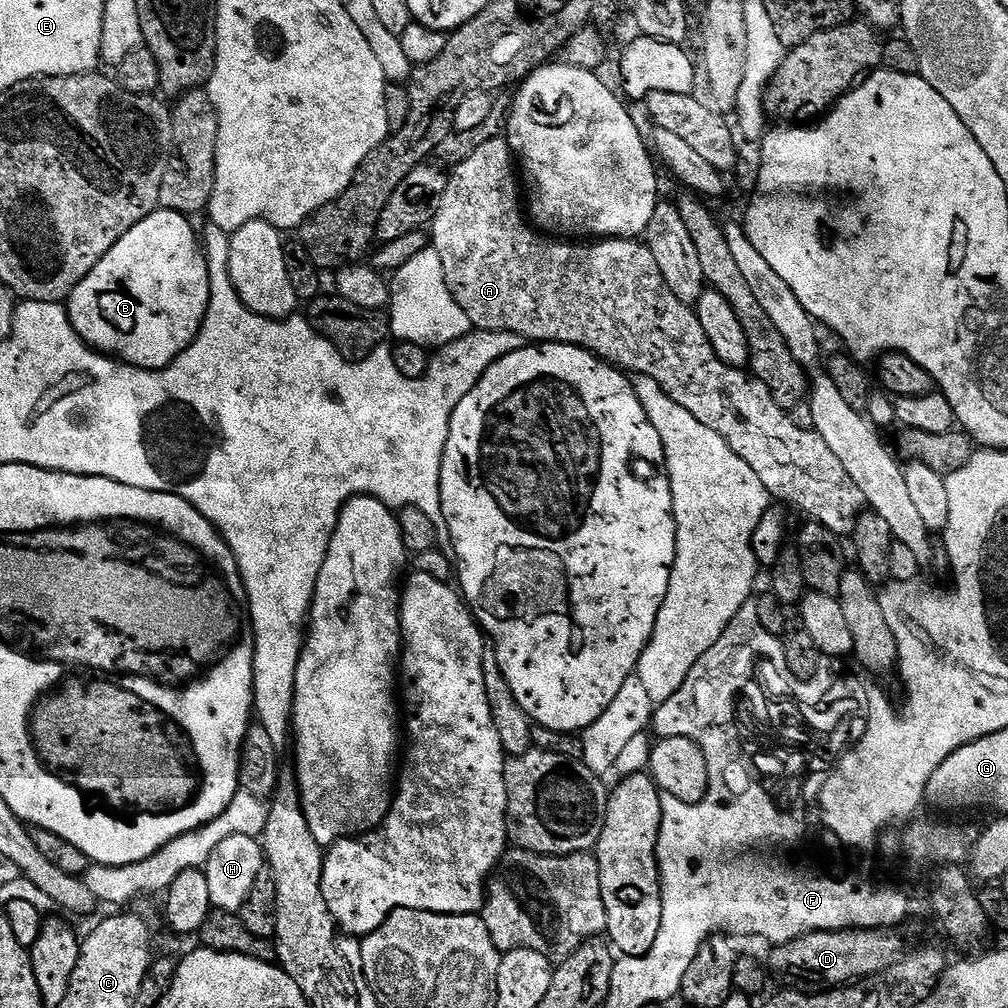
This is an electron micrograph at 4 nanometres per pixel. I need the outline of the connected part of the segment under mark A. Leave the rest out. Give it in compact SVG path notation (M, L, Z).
M501 138L484 143L480 149L474 150L474 154L470 154L470 158L466 158L466 162L457 164L451 169L446 194L442 194L438 214L430 225L430 247L438 254L438 258L442 258L442 274L446 274L446 286L454 302L462 306L466 318L470 318L473 329L481 332L513 332L524 337L528 342L578 344L587 352L593 352L600 359L608 361L609 364L621 370L654 378L654 382L658 382L658 386L662 386L665 394L674 398L674 402L678 402L682 410L690 410L690 414L694 414L694 418L698 418L702 426L710 426L710 430L714 430L714 434L721 436L730 446L730 450L734 450L734 454L738 454L738 458L742 458L742 462L746 462L746 466L750 466L750 470L754 470L754 474L762 478L762 486L766 486L769 497L773 501L781 500L781 502L776 502L781 505L789 504L790 507L805 512L808 515L805 517L809 521L826 526L826 530L830 530L835 536L851 537L857 518L866 508L864 495L862 490L858 490L854 478L846 474L846 466L842 466L842 462L838 462L836 455L830 451L830 446L822 442L822 438L816 431L798 430L791 422L789 413L782 406L778 406L778 402L774 402L770 390L766 390L762 381L753 378L745 369L726 366L726 362L722 362L722 358L714 354L714 346L710 346L710 338L706 338L706 330L702 330L702 322L698 322L695 311L689 305L682 303L664 285L662 270L658 270L658 262L654 262L654 254L650 254L647 243L636 238L630 240L600 238L595 242L569 242L564 238L549 238L537 231L522 207L522 188L518 183L518 168L514 163L512 148L508 145L507 139Z

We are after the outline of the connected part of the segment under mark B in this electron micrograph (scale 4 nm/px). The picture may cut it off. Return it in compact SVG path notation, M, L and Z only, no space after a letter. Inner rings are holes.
M160 208L138 222L90 270L90 274L73 290L66 301L68 316L74 330L98 352L111 354L115 359L133 364L135 368L155 370L173 364L194 342L204 325L208 303L212 297L212 279L208 277L208 262L201 237L183 212Z

